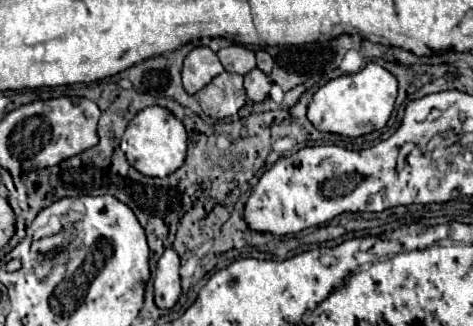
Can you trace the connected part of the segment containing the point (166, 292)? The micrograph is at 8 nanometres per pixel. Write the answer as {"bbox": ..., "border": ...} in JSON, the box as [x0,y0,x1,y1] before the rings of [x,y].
{"bbox":[153,248,181,308],"border":[[[167,248],[165,254],[159,258],[153,288],[155,288],[157,308],[175,306],[175,302],[181,294],[181,284],[179,284],[179,258],[173,248]]]}

